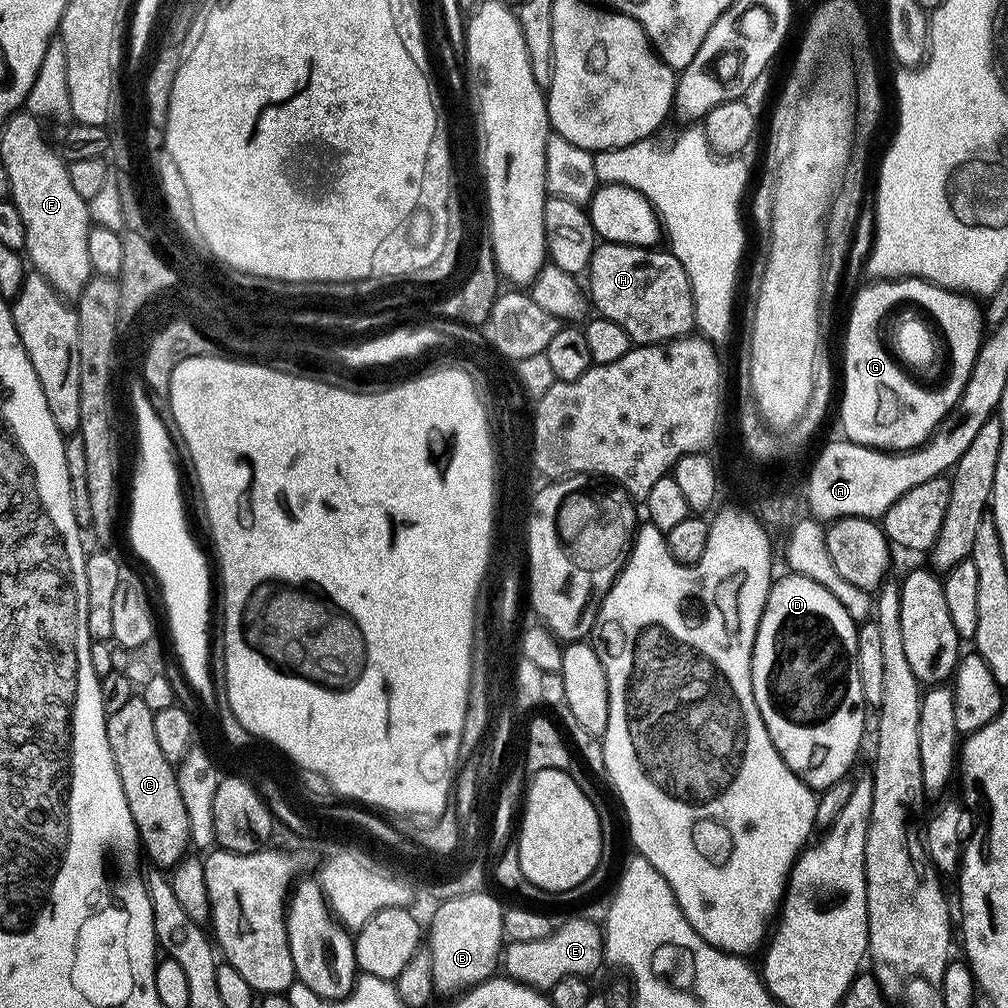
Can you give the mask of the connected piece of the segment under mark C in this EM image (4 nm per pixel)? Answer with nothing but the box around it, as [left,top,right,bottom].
[108,698,193,870]

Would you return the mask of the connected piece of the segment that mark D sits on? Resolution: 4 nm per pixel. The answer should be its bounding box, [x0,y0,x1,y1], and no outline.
[752,574,868,794]

